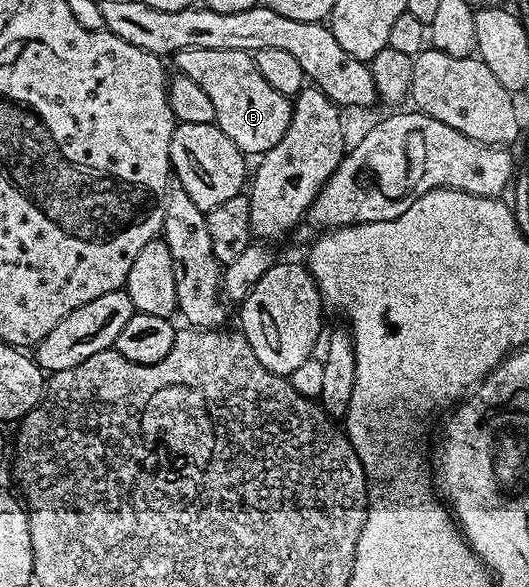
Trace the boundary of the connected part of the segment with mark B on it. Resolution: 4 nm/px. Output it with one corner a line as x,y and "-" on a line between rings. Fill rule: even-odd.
181,49
173,54
172,61
181,76
190,77
192,83
197,83
204,95
208,95
214,124
224,131
224,135
228,135
228,139
232,139
232,143
236,143
242,153
261,155
284,139
284,131
288,131
294,110
291,98
280,95
276,87
271,87
264,80
251,54
244,51

